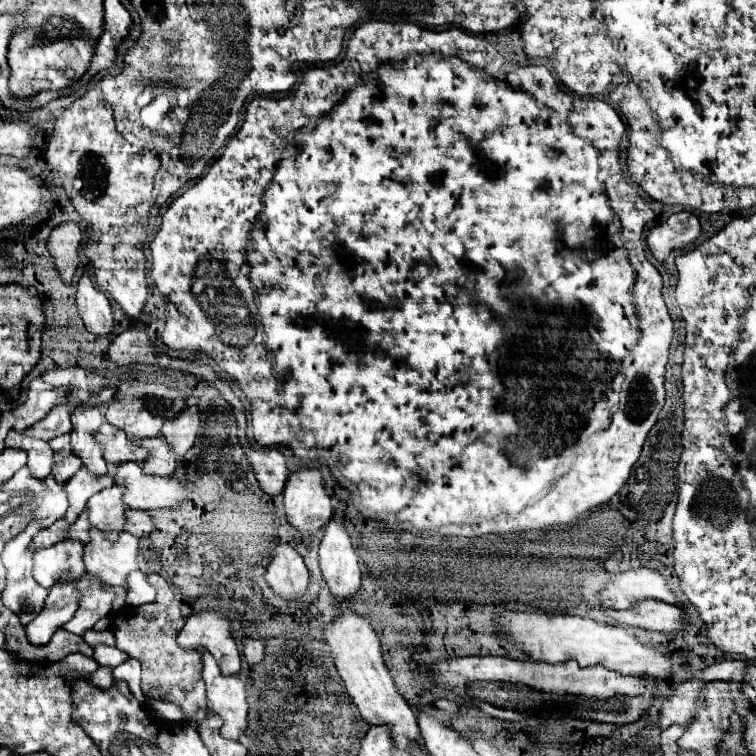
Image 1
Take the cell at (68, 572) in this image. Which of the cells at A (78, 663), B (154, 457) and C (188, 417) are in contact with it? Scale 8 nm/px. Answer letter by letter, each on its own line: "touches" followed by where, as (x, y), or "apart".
A: apart
B: apart
C: apart

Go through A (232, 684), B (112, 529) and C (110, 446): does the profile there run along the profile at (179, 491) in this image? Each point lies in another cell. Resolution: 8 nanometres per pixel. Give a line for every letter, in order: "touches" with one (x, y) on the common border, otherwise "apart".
A: apart
B: touches (123, 493)
C: touches (127, 462)

